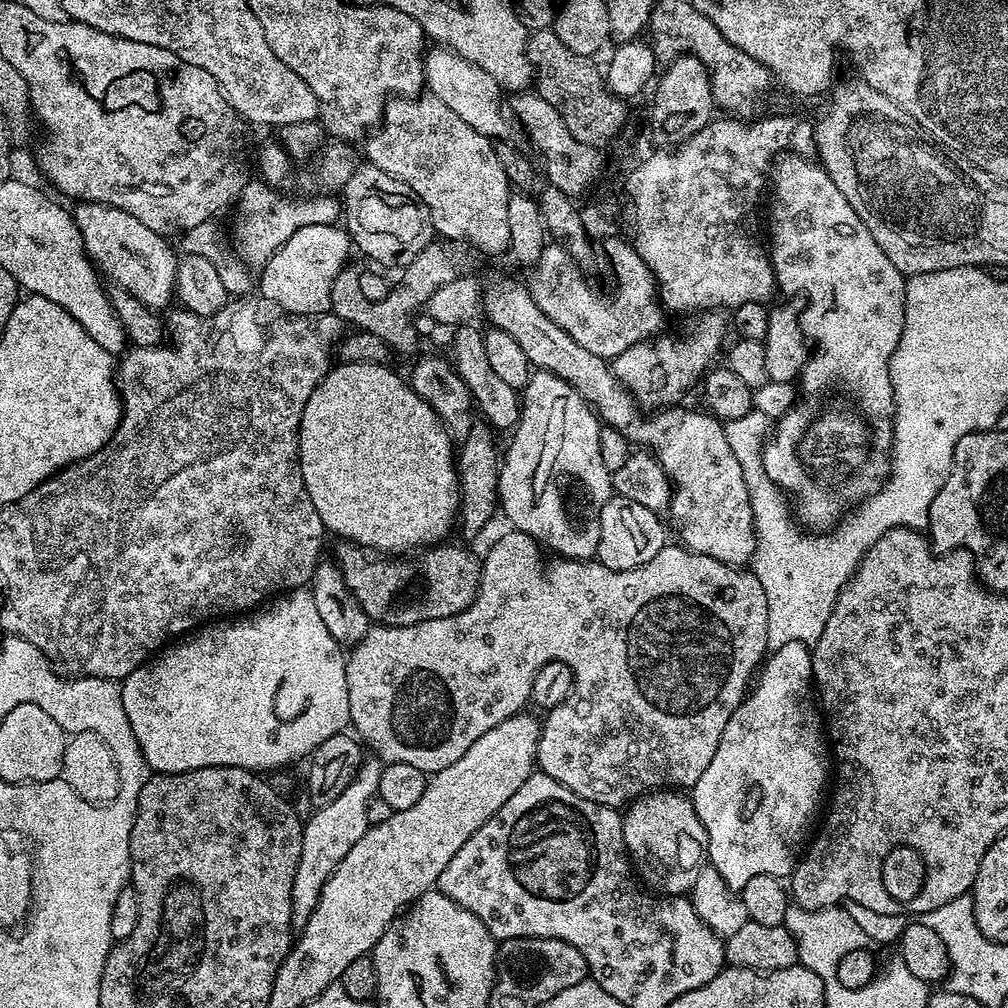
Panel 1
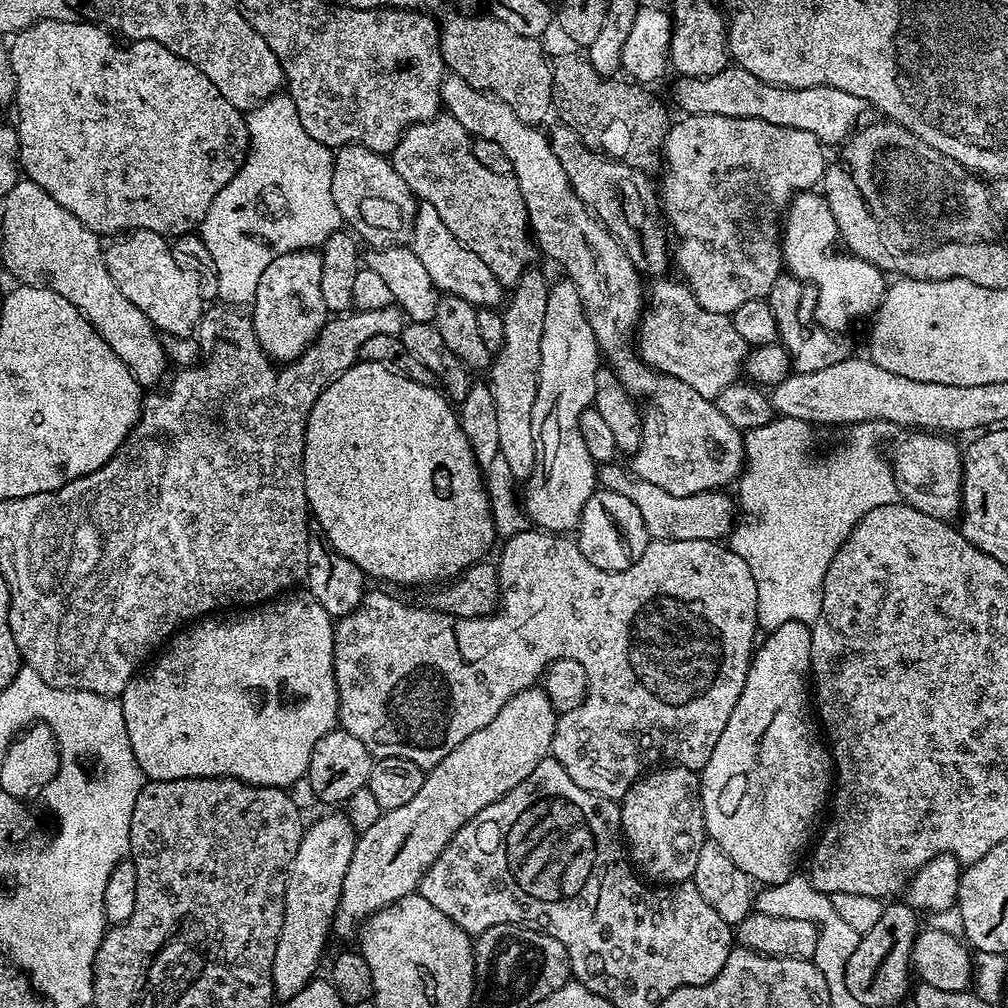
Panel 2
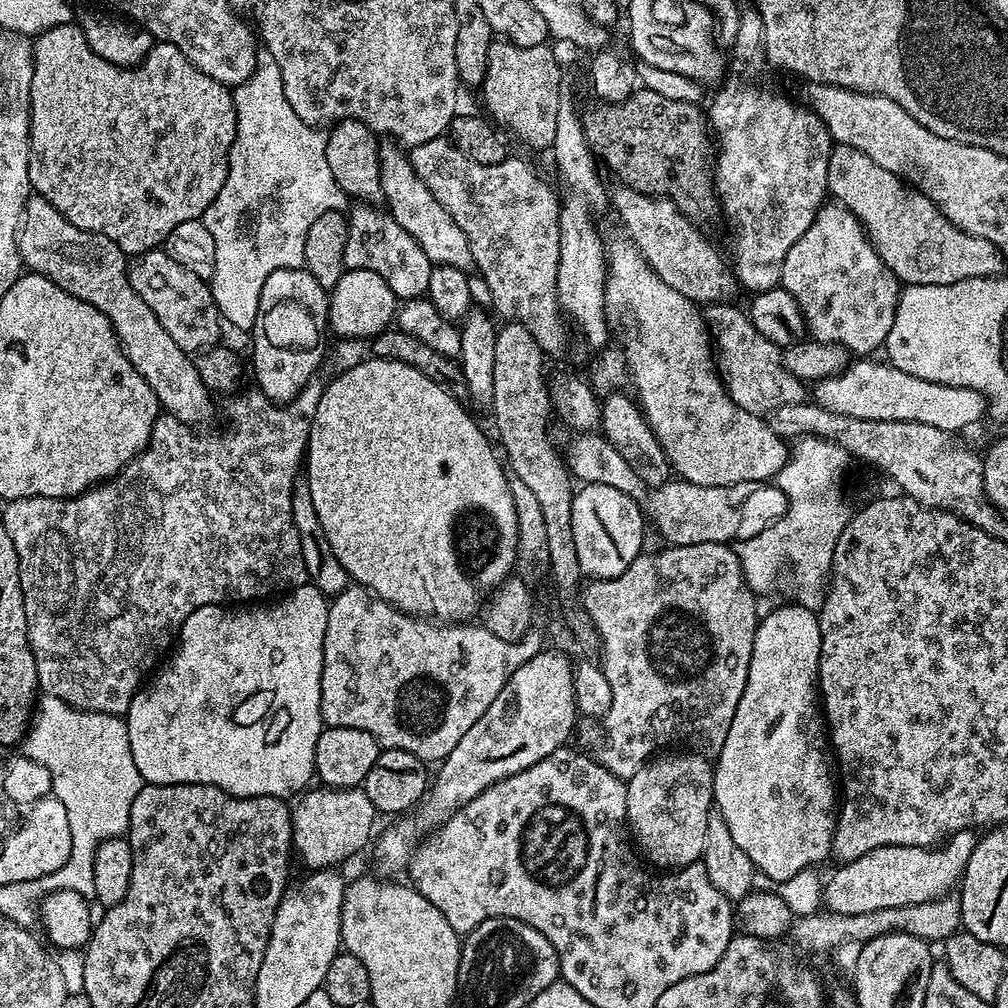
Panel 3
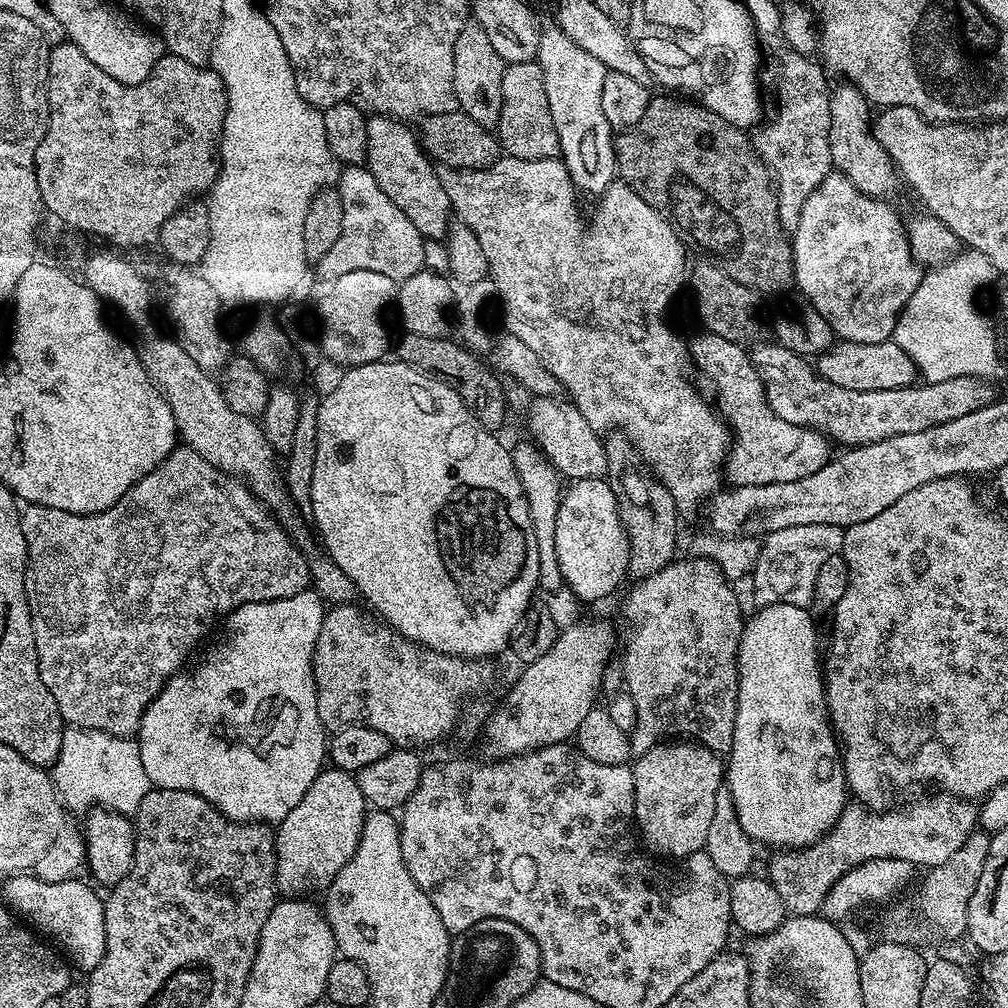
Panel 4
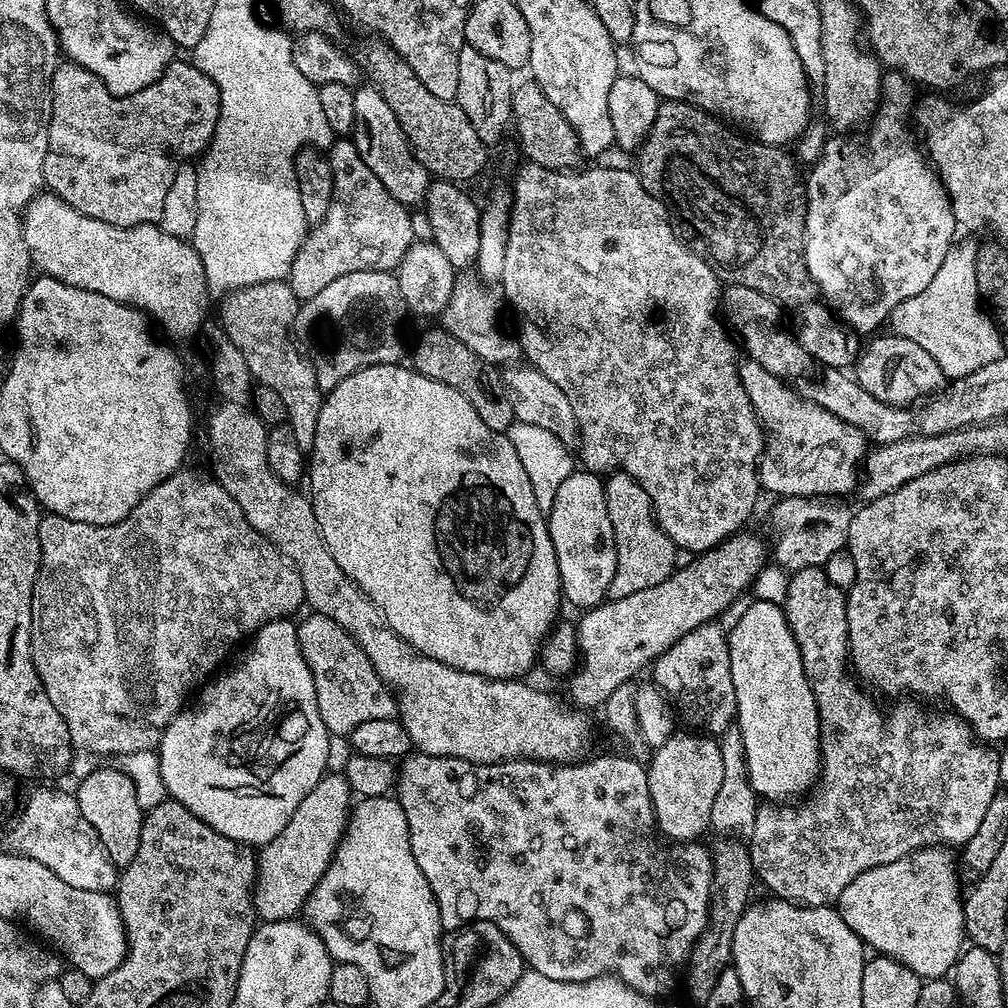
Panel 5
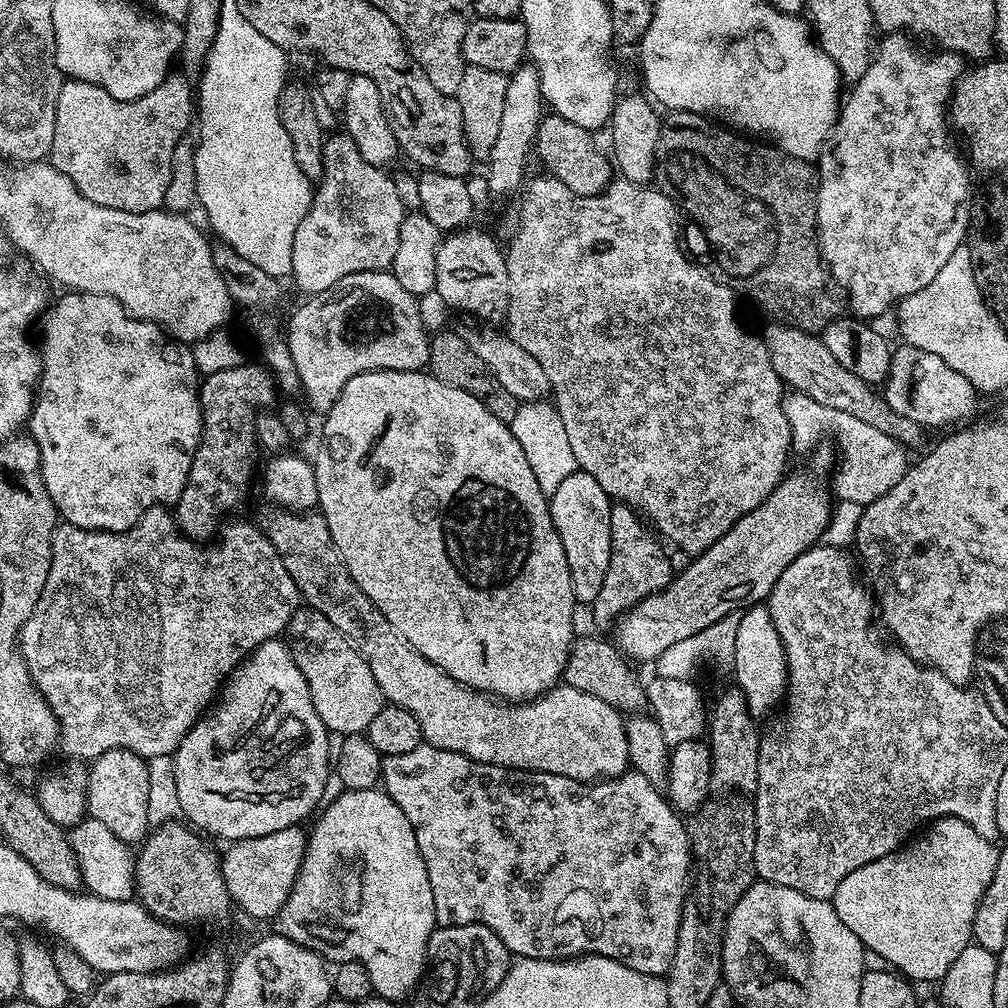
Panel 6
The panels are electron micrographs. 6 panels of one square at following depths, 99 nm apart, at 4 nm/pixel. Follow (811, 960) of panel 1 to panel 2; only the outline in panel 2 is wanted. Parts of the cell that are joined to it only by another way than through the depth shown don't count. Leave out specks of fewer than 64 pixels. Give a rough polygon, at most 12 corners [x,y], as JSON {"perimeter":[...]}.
{"perimeter":[[807,875],[761,887],[755,911],[815,924],[830,1004],[861,934]]}

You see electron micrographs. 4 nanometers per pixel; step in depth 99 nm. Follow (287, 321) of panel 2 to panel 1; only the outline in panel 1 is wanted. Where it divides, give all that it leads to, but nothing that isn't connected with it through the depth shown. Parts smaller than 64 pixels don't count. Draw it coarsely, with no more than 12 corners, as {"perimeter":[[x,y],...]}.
{"perimeter":[[302,226],[269,258],[258,288],[284,314],[330,309],[349,263],[347,227]]}

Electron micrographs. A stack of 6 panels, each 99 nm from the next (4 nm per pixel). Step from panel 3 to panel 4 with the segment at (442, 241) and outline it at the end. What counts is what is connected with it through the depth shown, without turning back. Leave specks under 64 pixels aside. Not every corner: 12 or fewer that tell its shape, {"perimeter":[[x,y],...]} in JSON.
{"perimeter":[[369,115],[366,167],[425,240],[454,216],[437,165],[394,116]]}

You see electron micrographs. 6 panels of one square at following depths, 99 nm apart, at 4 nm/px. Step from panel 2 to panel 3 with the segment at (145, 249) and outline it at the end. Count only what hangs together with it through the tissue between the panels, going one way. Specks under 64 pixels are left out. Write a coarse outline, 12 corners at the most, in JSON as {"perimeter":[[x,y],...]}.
{"perimeter":[[163,249],[128,281],[183,352],[219,343],[211,285]]}

